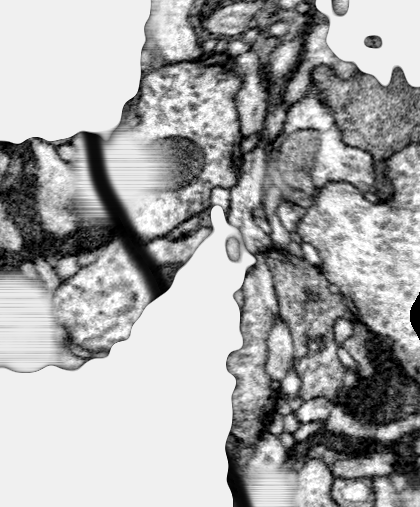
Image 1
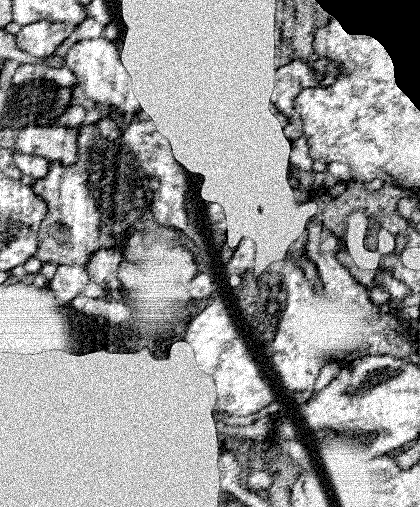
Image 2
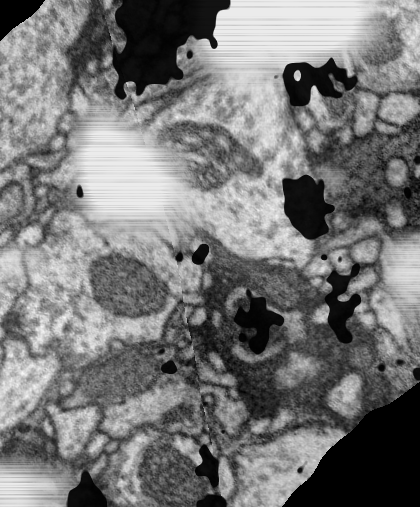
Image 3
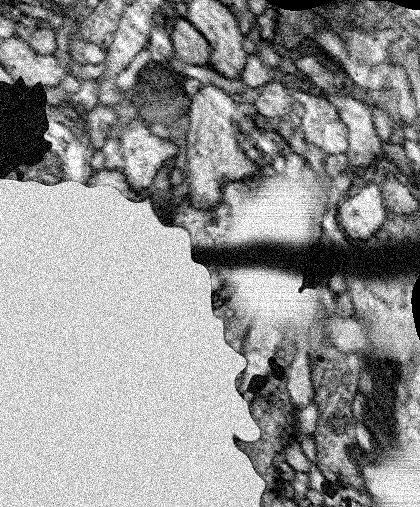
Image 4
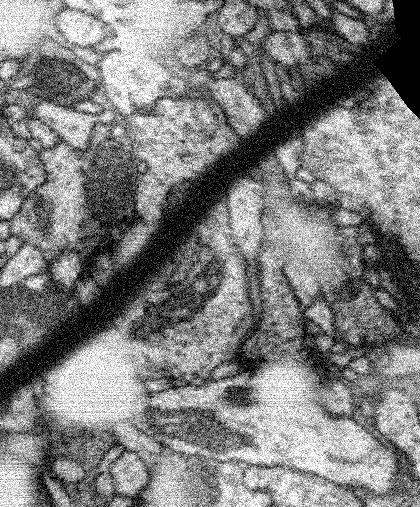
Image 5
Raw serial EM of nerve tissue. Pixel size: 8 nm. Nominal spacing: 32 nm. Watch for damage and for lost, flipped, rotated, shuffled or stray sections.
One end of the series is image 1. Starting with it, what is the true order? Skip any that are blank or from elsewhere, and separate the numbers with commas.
1, 2, 5, 3, 4

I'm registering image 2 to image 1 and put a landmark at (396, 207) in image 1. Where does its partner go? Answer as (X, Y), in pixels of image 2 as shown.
(348, 72)

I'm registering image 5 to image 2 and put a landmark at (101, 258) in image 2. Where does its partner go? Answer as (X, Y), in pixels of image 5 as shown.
(68, 256)

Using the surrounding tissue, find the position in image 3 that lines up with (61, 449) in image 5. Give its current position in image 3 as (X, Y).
(380, 183)

